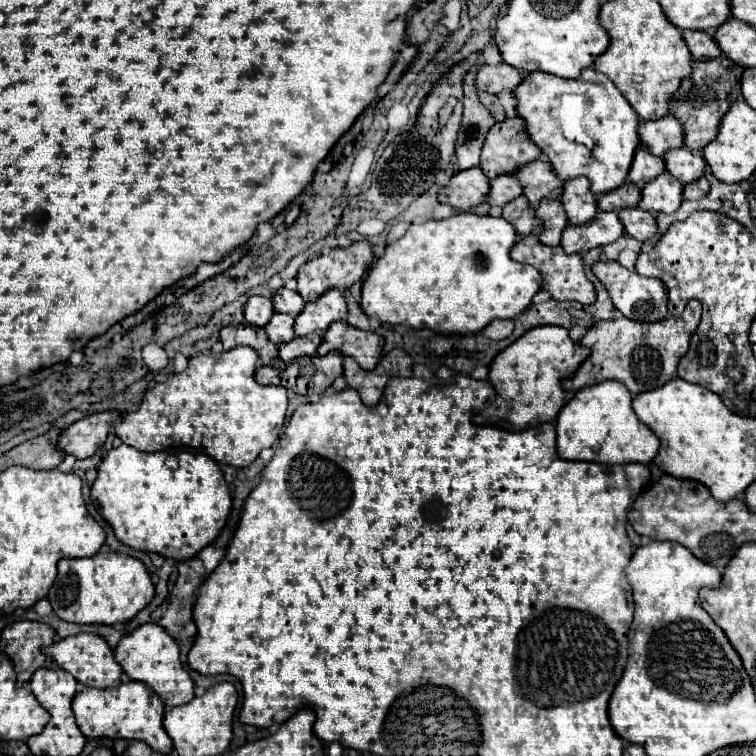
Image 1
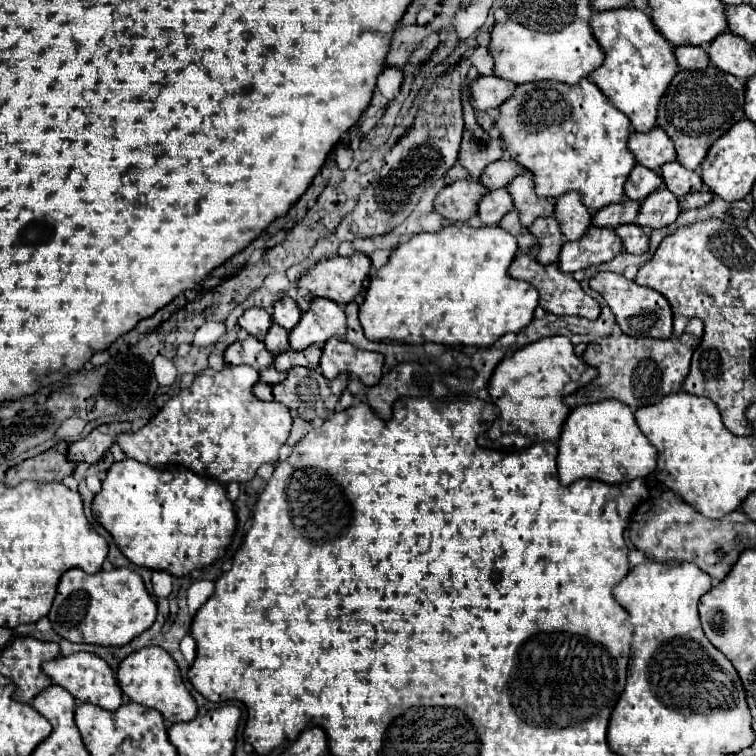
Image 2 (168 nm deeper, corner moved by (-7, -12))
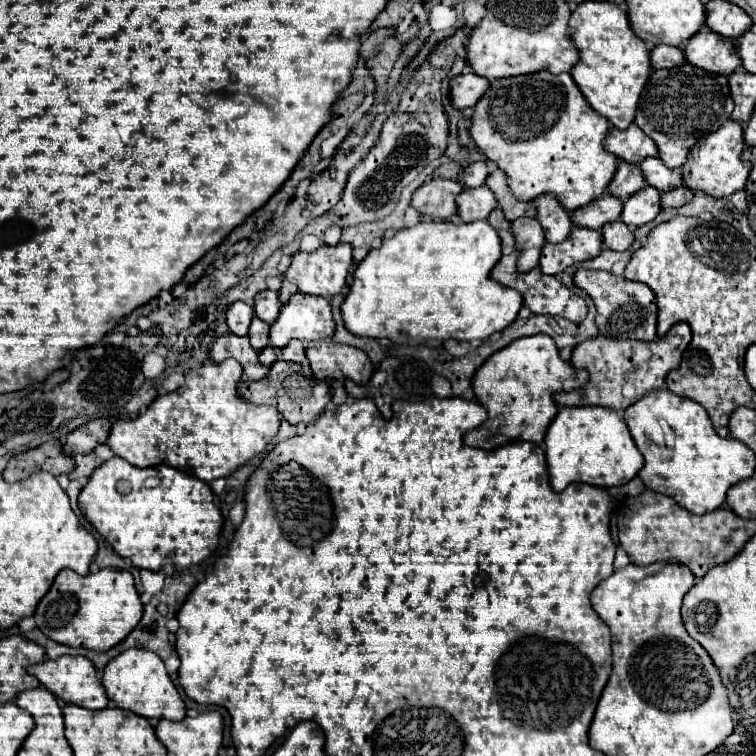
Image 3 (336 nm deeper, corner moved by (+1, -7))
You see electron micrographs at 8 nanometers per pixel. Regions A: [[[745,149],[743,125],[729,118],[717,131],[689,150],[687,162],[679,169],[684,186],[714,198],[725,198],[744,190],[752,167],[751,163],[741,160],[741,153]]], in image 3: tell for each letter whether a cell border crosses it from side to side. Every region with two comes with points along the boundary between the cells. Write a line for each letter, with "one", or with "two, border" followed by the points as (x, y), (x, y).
A: one

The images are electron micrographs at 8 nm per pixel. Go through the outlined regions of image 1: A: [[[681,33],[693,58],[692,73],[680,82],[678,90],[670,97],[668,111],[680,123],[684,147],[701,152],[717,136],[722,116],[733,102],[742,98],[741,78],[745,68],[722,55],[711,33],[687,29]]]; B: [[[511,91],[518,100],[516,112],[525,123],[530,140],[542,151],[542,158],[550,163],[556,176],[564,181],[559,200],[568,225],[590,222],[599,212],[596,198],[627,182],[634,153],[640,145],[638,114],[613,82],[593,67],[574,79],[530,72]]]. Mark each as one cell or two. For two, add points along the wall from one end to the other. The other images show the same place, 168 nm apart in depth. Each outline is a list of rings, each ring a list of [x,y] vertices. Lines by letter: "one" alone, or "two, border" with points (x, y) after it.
A: two, border (721, 55), (713, 58), (693, 60)
B: two, border (564, 183), (572, 177), (581, 175), (589, 182), (589, 189), (596, 197)

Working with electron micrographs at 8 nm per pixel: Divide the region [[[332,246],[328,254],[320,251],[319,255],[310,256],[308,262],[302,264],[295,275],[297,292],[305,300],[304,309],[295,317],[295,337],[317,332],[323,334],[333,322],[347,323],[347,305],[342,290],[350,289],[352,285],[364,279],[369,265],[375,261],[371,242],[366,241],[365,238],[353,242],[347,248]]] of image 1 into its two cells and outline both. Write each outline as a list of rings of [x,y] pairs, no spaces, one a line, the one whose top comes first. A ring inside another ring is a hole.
[[[365,238],[362,241],[353,242],[347,248],[332,246],[333,248],[328,254],[320,251],[319,255],[310,256],[308,262],[302,264],[295,275],[298,284],[297,292],[305,300],[305,303],[313,302],[331,288],[339,290],[350,289],[352,285],[364,279],[366,271],[370,267],[369,265],[375,261],[371,242],[366,241]]]
[[[326,290],[313,302],[305,303],[294,321],[295,337],[320,332],[323,334],[333,322],[347,323],[347,305],[342,290]]]

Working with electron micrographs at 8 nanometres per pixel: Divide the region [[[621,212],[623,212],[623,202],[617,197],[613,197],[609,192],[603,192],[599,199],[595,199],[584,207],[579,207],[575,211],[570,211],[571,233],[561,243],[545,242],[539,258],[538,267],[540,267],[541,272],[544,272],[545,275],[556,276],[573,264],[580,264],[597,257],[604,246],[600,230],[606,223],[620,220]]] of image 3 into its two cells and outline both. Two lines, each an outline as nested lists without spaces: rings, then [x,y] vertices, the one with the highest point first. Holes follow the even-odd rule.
[[[603,192],[599,199],[570,211],[569,214],[572,226],[600,231],[606,223],[620,220],[621,212],[623,202],[609,192]]]
[[[572,226],[565,241],[556,244],[545,242],[538,267],[545,275],[556,276],[573,264],[597,257],[603,246],[600,231]]]

